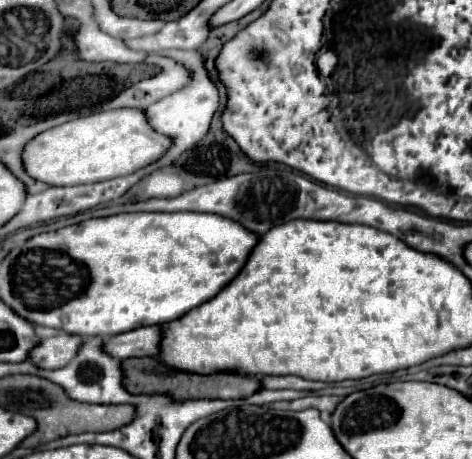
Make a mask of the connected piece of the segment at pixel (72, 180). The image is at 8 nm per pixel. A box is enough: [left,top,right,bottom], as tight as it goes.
[22,109,170,187]

